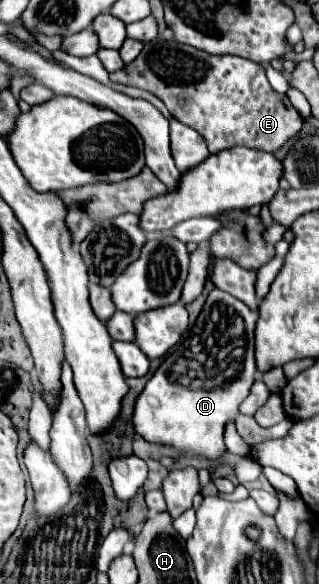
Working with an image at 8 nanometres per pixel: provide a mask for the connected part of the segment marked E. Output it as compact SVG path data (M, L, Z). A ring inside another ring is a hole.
M161 36L147 42L137 60L111 72L109 78L155 94L179 122L205 138L211 154L233 146L275 152L303 126L289 98L271 88L261 64L237 56L209 56L209 52Z

